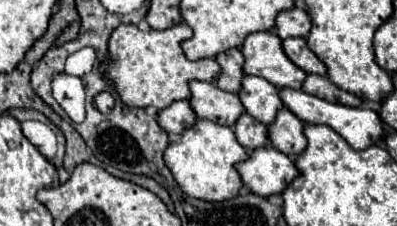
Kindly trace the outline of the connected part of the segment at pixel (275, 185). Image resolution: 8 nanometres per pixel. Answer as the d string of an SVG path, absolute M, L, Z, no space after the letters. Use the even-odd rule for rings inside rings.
M272 145L252 151L246 161L236 165L236 169L242 175L244 185L248 185L260 197L282 193L282 189L286 189L286 185L298 177L294 161L286 153L276 151Z

